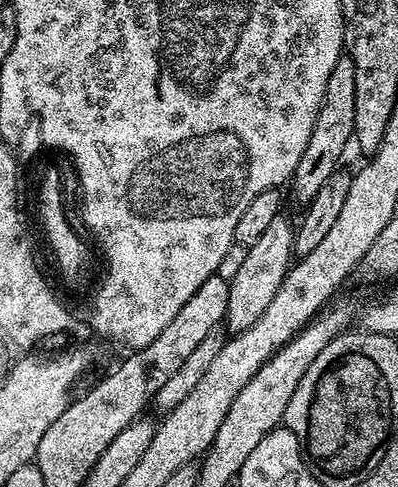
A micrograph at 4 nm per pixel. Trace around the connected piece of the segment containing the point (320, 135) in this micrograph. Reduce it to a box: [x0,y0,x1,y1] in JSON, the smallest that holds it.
[291,56,355,208]

